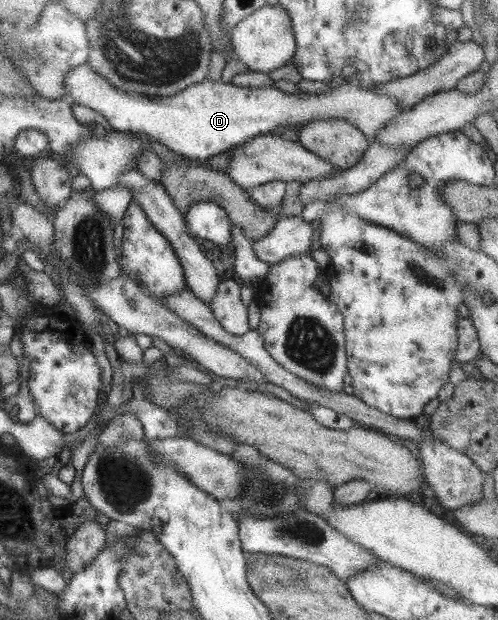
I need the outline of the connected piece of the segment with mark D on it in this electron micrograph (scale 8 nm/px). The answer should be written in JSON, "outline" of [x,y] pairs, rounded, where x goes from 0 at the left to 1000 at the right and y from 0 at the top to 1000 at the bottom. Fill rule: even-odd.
{"outline":[[[173,103],[151,106],[127,131],[127,152],[141,160],[139,168],[155,168],[199,181],[215,197],[235,213],[259,213],[259,216],[291,216],[299,219],[303,227],[317,229],[335,240],[363,248],[384,256],[412,260],[416,255],[432,252],[442,245],[456,244],[478,232],[496,229],[518,218],[532,218],[548,213],[558,206],[574,203],[604,205],[608,200],[627,195],[657,192],[691,192],[711,206],[717,206],[739,232],[753,227],[757,211],[777,202],[777,194],[785,194],[797,181],[797,168],[789,158],[773,155],[773,152],[753,152],[743,139],[709,135],[695,132],[689,126],[669,134],[669,145],[649,152],[572,152],[562,145],[548,142],[484,142],[466,139],[464,134],[448,134],[444,131],[424,131],[414,126],[406,132],[386,135],[373,140],[365,148],[353,150],[339,156],[291,156],[283,152],[267,148],[247,148],[223,140],[207,124],[199,124],[195,118],[183,115]]]}

